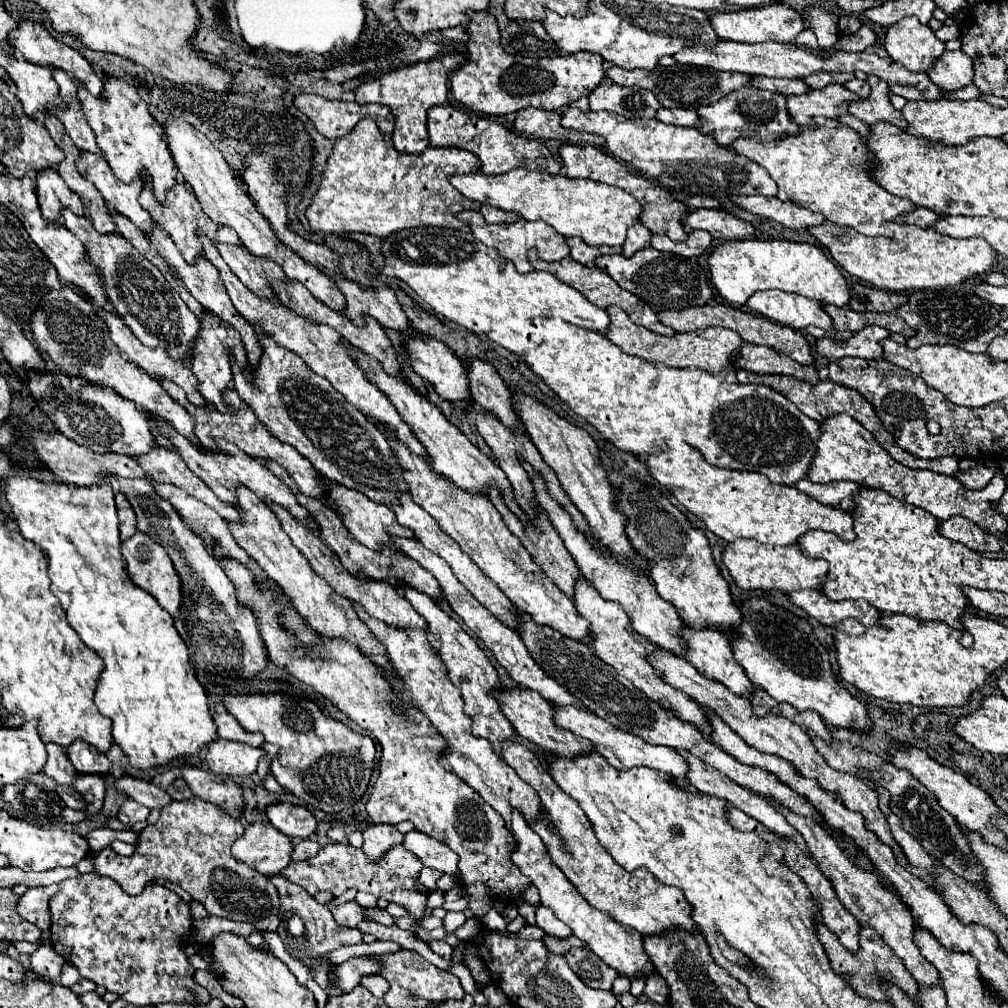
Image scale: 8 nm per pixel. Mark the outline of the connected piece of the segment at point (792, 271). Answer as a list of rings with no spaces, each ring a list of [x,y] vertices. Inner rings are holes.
[[[788,240],[724,242],[716,246],[714,252],[708,256],[708,270],[712,286],[718,290],[718,294],[736,306],[746,304],[746,300],[754,292],[768,288],[778,288],[834,306],[846,306],[850,300],[848,280],[834,266],[834,262],[826,258],[826,254],[814,244],[798,244]]]

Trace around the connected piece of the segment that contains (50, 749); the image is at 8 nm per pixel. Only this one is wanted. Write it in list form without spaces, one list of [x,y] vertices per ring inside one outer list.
[[[46,744],[46,752],[48,752],[48,760],[44,766],[44,772],[54,778],[58,784],[66,784],[70,786],[74,782],[76,770],[72,768],[70,760],[66,758],[66,752],[62,746],[58,744]]]

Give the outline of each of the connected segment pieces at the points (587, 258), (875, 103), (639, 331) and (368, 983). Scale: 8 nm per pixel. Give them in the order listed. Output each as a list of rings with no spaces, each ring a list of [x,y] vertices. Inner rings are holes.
[[[566,238],[566,242],[568,242],[568,248],[570,248],[568,256],[572,260],[580,262],[580,264],[588,264],[590,266],[594,262],[594,258],[598,258],[600,254],[604,254],[602,246],[600,248],[592,248],[592,246],[584,244],[584,240],[580,240],[580,238]]]
[[[868,76],[868,84],[870,84],[870,96],[858,102],[852,102],[848,106],[848,112],[866,124],[886,120],[902,130],[908,128],[902,112],[898,112],[890,102],[888,84],[884,84],[884,80],[880,80],[878,76]]]
[[[612,306],[612,308],[604,308],[604,310],[610,316],[610,328],[606,332],[606,338],[612,340],[626,354],[638,356],[648,362],[676,366],[676,368],[688,368],[688,366],[700,368],[700,370],[706,370],[716,376],[722,374],[726,382],[736,382],[736,368],[732,364],[732,354],[738,352],[742,346],[742,340],[740,340],[740,336],[736,336],[736,332],[730,332],[728,328],[700,328],[696,332],[684,332],[684,334],[670,338],[670,336],[660,336],[646,328],[636,326],[622,308]]]
[[[366,976],[362,980],[362,986],[366,990],[370,990],[376,998],[382,998],[386,992],[388,992],[388,982],[382,978],[382,976]]]

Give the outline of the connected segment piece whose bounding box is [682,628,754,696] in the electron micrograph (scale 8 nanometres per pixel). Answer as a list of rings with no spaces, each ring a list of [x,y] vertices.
[[[684,628],[684,640],[688,642],[686,660],[710,680],[716,680],[730,688],[738,696],[750,696],[754,692],[752,682],[746,678],[744,668],[734,662],[730,640],[718,630],[692,630]]]

